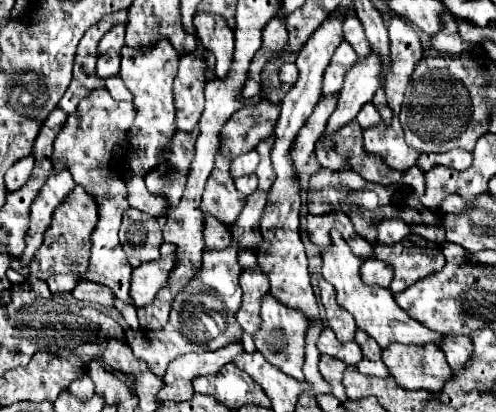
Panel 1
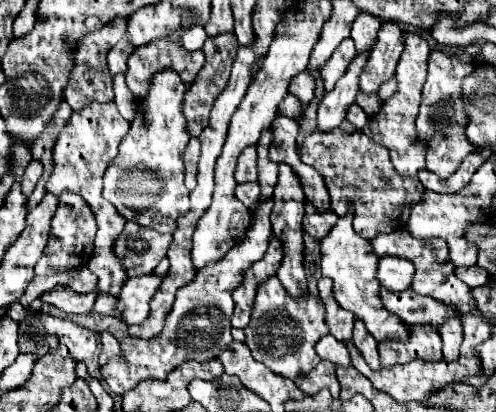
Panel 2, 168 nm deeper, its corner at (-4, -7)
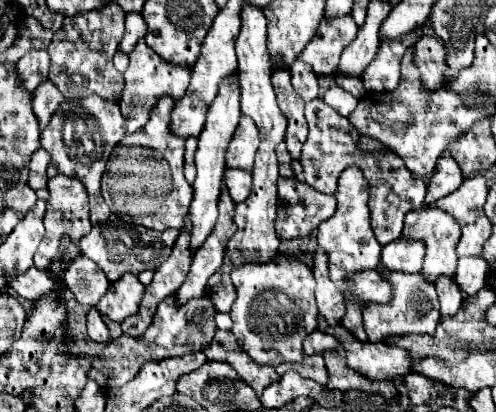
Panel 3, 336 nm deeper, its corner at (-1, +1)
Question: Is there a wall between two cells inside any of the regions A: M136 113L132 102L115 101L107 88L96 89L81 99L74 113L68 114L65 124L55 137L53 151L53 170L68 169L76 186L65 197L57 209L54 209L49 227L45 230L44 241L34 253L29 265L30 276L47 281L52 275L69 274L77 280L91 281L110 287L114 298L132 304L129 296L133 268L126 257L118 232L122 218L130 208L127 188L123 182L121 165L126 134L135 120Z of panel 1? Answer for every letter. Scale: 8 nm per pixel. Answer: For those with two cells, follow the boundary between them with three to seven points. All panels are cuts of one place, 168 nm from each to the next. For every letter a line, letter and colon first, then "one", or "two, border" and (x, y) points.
A: two, border (76, 186), (81, 186), (94, 199), (97, 212), (96, 224), (89, 237), (85, 278)

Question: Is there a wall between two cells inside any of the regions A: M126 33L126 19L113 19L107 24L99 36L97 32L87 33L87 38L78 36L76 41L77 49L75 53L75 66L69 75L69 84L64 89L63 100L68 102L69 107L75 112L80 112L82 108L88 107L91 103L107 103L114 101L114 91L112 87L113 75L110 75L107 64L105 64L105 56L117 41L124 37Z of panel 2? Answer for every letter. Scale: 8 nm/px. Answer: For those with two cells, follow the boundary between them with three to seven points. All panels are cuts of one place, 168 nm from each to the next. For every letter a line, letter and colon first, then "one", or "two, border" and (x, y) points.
A: one

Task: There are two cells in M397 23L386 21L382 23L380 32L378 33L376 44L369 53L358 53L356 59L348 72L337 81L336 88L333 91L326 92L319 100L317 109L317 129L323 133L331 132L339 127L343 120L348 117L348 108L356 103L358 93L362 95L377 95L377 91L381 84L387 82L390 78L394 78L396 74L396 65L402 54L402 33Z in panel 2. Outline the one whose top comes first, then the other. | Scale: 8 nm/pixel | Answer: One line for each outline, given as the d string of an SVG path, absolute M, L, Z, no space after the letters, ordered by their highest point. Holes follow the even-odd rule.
M382 23L376 44L369 51L362 72L358 76L358 93L377 95L381 84L394 78L396 65L402 54L402 33L397 23Z
M358 53L348 72L337 81L333 91L326 92L319 100L317 109L317 129L323 133L339 127L348 117L348 108L356 103L358 94L358 76L362 72L368 53Z

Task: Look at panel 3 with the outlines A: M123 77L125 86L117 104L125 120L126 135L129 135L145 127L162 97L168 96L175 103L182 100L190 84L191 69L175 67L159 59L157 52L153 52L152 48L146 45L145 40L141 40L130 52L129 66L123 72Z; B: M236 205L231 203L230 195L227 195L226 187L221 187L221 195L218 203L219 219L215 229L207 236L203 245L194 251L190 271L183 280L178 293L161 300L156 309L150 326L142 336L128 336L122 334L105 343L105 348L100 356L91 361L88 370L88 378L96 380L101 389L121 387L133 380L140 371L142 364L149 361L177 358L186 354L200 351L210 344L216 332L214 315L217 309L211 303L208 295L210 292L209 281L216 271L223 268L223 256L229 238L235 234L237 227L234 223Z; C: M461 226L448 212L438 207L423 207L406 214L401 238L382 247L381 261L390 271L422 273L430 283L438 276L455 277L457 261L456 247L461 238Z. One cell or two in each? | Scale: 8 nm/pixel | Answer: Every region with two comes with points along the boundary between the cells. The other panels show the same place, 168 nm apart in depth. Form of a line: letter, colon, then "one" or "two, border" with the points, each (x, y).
A: one
B: two, border (207, 295), (193, 298), (183, 306), (176, 306), (174, 304), (174, 296)
C: two, border (401, 237), (419, 239), (424, 244), (425, 254), (422, 260), (421, 272)

